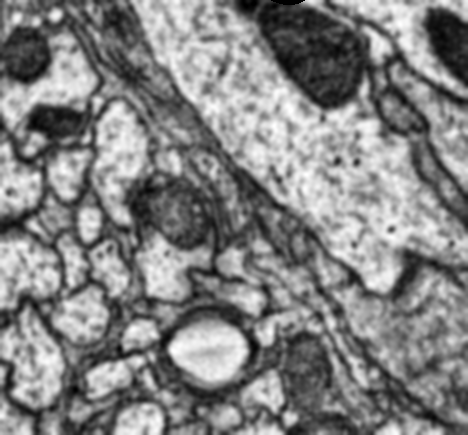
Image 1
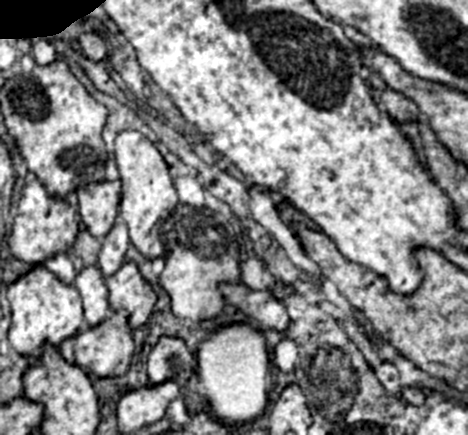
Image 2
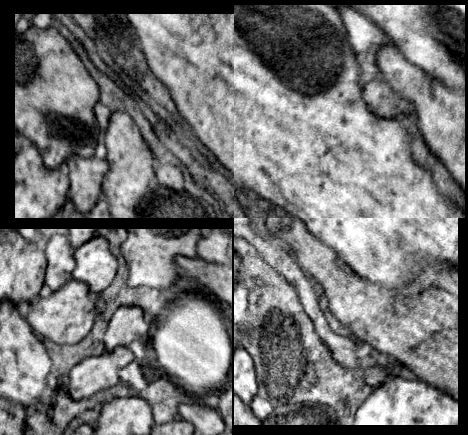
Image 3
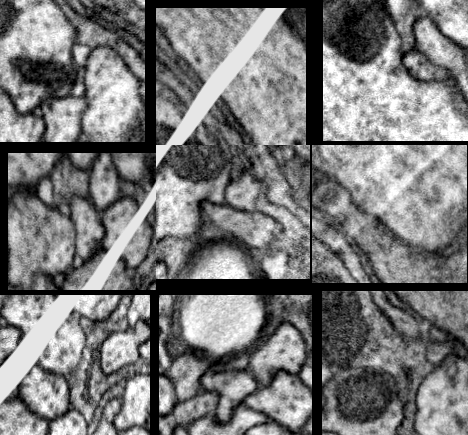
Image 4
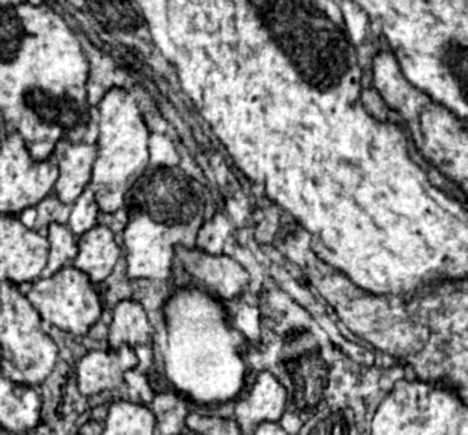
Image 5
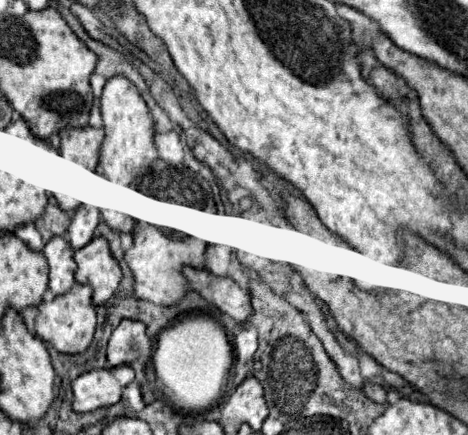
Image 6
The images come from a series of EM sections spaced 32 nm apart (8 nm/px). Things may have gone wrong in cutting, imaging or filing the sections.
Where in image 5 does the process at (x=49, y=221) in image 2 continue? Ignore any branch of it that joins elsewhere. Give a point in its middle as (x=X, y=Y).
(x=19, y=185)

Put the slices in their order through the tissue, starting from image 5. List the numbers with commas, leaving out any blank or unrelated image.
5, 4, 3, 1, 6, 2

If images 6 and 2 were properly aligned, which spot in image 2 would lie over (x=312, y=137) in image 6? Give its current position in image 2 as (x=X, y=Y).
(x=328, y=169)

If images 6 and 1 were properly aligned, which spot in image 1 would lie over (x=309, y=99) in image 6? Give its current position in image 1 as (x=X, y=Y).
(x=315, y=118)

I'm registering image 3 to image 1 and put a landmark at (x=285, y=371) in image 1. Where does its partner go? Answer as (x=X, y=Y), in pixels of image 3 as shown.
(x=257, y=356)

